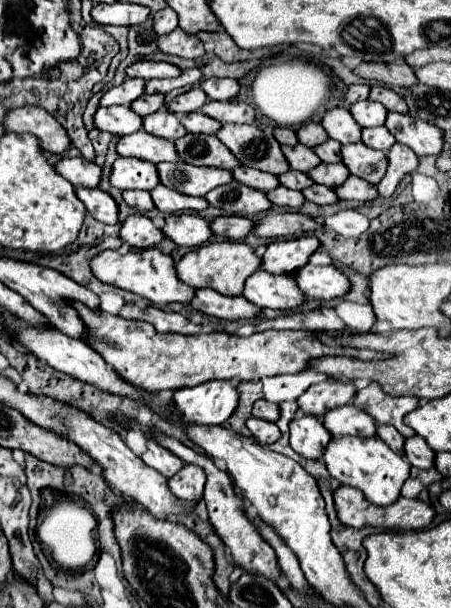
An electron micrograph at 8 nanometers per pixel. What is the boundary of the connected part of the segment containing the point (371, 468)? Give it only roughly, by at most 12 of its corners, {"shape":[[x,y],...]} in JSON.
{"shape":[[381,438],[331,440],[333,478],[375,506],[401,496],[411,464]]}

